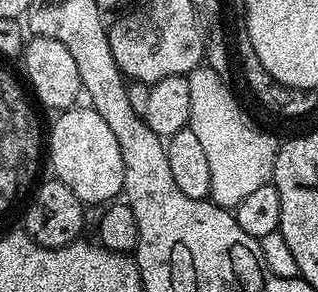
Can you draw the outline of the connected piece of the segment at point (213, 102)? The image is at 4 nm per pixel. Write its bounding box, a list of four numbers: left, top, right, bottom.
[187,67,276,210]

